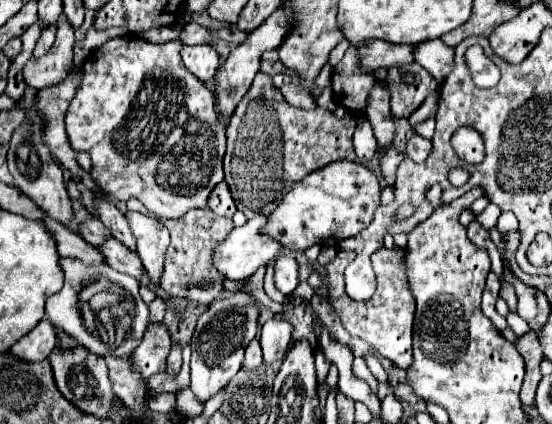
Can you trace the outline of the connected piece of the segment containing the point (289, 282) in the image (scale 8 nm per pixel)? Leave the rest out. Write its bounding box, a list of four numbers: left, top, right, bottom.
[275,255,299,295]

